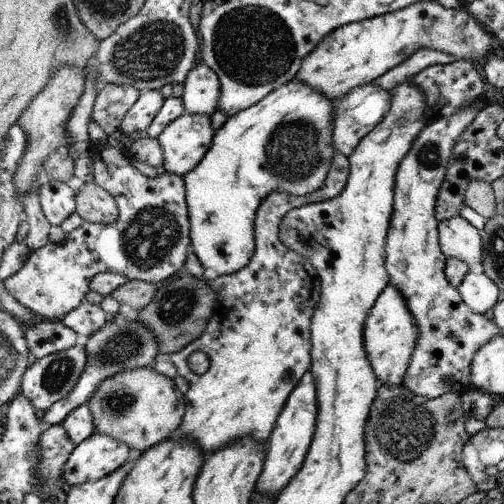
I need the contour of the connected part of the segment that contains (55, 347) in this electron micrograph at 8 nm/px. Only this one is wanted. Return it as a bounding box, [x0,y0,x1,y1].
[26,320,77,362]

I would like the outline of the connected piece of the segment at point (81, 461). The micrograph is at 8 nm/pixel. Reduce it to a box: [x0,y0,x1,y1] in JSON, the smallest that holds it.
[62,433,132,487]

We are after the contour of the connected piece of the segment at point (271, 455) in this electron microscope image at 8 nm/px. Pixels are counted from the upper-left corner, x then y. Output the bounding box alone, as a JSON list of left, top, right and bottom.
[255,370,317,499]

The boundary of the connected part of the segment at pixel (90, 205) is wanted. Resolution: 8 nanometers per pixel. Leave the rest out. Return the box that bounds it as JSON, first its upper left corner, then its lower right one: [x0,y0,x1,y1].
[76,184,118,225]

